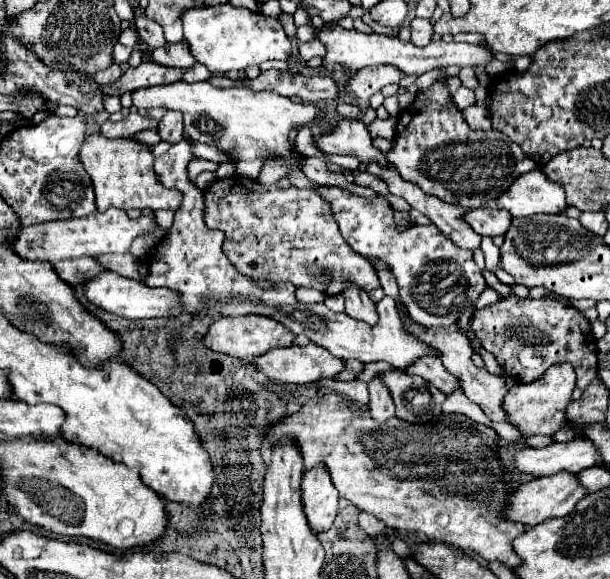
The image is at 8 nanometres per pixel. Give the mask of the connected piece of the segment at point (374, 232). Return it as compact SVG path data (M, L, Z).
M313 183L313 185L317 187L317 195L331 205L333 217L339 225L339 231L341 231L343 239L359 255L367 257L371 263L379 261L379 263L385 263L391 269L391 273L393 273L393 277L397 279L397 285L399 285L399 297L405 303L409 315L419 325L423 325L423 327L449 327L449 325L453 325L467 309L473 307L477 297L487 289L487 283L481 275L481 269L473 261L473 253L457 247L451 239L441 235L441 231L437 231L437 227L433 223L429 223L429 225L413 223L407 229L399 231L395 221L393 221L393 209L383 195L377 195L375 199L365 199L365 197L355 195L349 189L331 187L331 185L317 185L317 183Z

